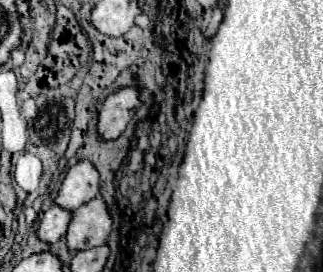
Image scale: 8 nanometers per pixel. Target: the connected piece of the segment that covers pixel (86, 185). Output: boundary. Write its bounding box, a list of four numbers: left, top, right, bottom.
[56,161,100,211]

